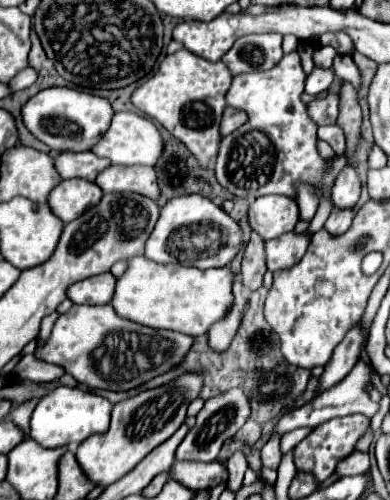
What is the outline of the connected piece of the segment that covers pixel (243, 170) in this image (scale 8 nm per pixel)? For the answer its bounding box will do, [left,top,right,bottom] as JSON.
[216,51,332,201]

